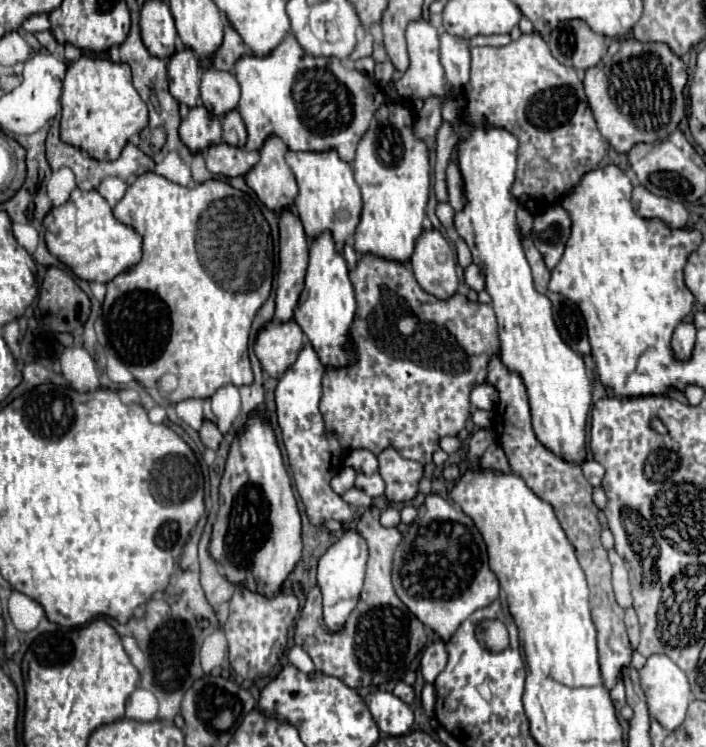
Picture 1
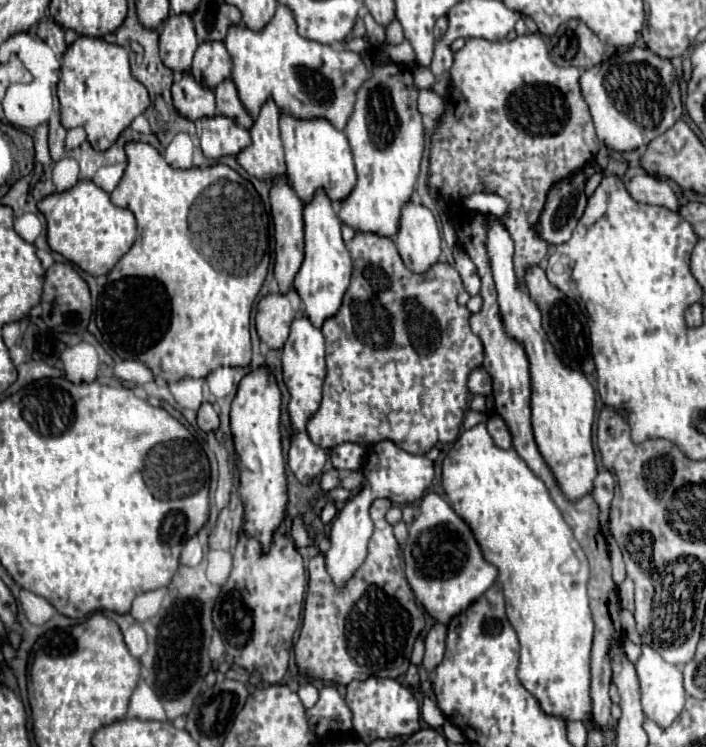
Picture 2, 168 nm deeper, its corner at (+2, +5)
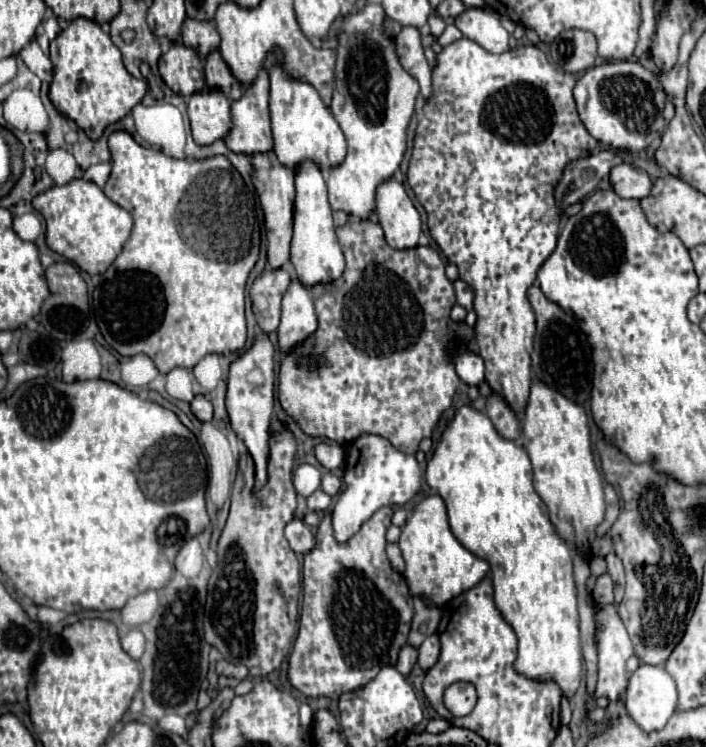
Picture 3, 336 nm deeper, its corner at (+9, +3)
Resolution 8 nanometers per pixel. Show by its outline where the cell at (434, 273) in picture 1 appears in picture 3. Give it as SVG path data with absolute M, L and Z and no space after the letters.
M395 179L385 181L377 189L377 215L385 231L385 239L393 249L419 247L421 215L405 193L405 187Z

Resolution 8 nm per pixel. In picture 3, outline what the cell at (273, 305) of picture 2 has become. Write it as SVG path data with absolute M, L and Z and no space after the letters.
M265 269L261 277L251 285L249 297L253 303L253 313L257 319L257 325L263 333L273 333L279 327L279 315L281 315L281 299L291 283L291 277L285 269L271 271Z

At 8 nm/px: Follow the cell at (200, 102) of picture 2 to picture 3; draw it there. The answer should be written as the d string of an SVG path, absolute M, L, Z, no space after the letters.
M173 43L169 51L161 55L159 75L165 85L181 97L189 97L193 91L205 89L203 61L199 59L197 51L185 47L183 43Z

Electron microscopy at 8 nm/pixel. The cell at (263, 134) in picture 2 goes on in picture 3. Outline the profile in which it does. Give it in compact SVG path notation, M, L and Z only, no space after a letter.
M261 71L253 85L243 91L241 99L231 103L231 115L233 115L233 129L225 137L225 145L233 153L243 155L255 155L255 153L269 153L273 151L273 137L271 137L271 121L269 121L269 75L267 71Z

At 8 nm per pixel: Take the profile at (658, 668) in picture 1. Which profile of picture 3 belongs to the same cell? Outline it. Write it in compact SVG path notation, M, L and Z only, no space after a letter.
M639 663L639 667L629 677L627 697L625 697L625 709L629 717L643 729L643 731L659 731L665 727L669 717L677 709L677 689L671 679L671 675L659 667L659 665L647 665Z

